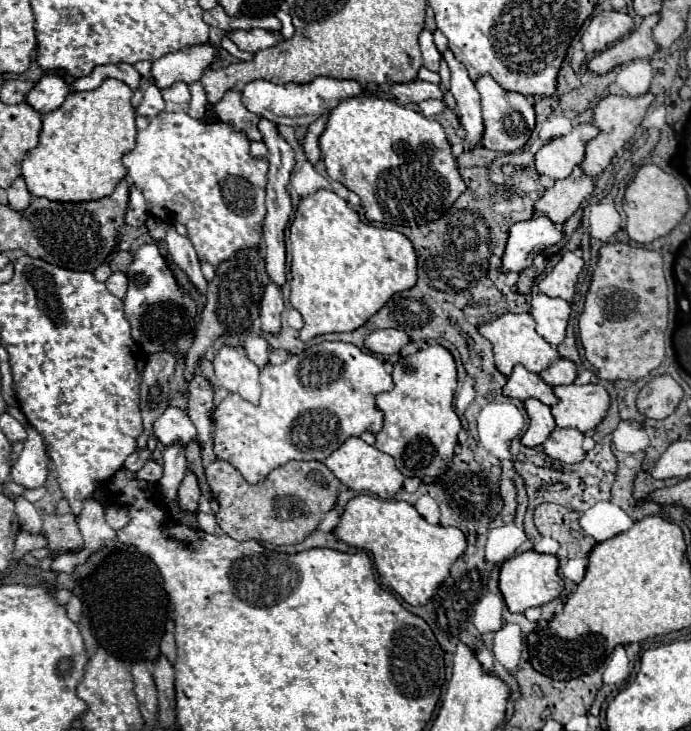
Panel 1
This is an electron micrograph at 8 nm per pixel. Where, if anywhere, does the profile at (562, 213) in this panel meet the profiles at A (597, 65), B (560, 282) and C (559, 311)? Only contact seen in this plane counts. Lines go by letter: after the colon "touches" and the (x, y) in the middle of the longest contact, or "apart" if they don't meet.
A: apart
B: apart
C: apart

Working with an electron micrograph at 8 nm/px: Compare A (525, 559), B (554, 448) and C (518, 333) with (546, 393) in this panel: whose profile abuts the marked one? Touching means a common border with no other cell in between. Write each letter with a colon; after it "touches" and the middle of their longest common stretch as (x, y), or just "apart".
A: apart
B: apart
C: touches (524, 367)

